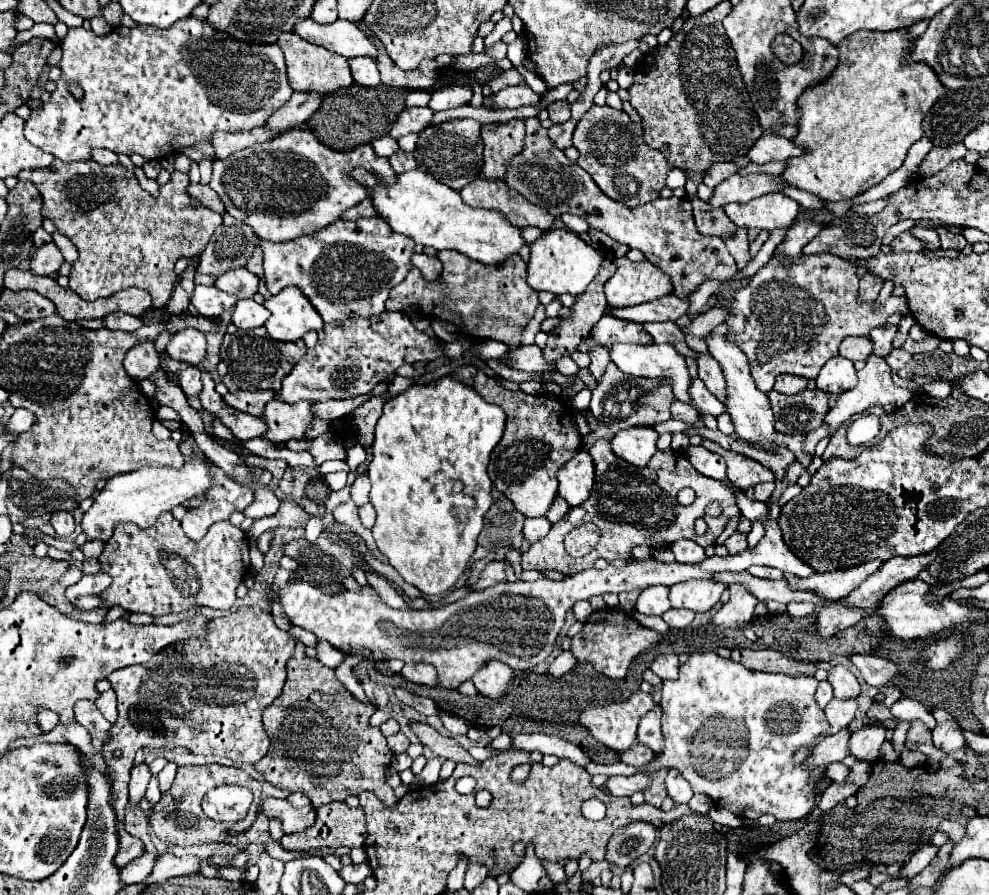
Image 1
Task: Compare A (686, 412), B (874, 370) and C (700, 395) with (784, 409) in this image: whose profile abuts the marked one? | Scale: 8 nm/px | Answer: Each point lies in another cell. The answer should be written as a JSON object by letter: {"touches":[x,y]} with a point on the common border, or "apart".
{"A":"apart","B":{"touches":[825,414]},"C":"apart"}

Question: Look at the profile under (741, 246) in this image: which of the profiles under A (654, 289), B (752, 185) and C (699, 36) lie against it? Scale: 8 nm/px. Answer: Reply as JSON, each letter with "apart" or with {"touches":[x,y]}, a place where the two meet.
{"A":"apart","B":"apart","C":{"touches":[731,235]}}

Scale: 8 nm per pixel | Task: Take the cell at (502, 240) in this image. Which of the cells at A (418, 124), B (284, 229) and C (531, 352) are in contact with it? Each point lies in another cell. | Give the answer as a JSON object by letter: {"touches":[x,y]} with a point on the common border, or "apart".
{"A":"apart","B":{"touches":[372,173]},"C":"apart"}

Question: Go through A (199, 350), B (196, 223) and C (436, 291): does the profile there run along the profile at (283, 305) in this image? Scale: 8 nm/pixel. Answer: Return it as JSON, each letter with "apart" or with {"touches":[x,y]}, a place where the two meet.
{"A":"apart","B":"apart","C":"apart"}

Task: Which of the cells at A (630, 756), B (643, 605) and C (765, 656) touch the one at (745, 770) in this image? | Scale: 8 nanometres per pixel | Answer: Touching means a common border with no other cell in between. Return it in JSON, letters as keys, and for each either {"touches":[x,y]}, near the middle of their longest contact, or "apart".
{"A":{"touches":[637,765]},"B":"apart","C":{"touches":[768,672]}}

